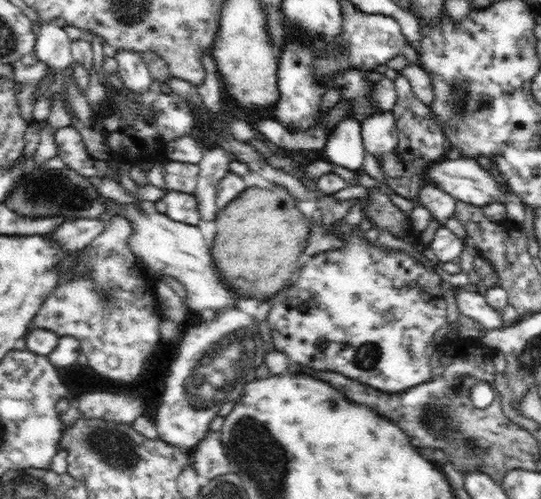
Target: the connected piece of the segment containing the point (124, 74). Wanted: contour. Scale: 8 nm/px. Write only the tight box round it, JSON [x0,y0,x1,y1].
[114,50,152,95]

